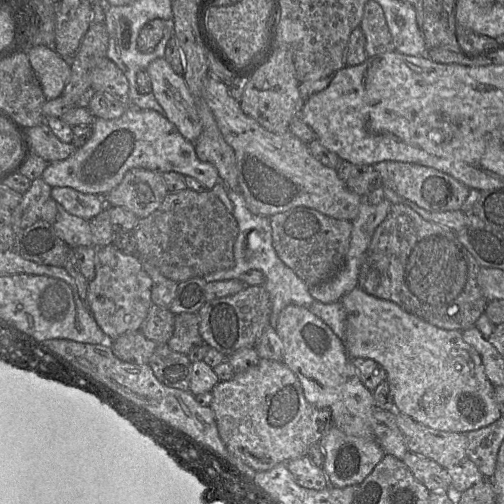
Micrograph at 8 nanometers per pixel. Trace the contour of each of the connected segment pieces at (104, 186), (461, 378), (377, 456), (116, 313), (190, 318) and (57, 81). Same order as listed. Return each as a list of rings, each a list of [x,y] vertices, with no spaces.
[[[129,106],[119,118],[95,118],[92,129],[88,141],[68,158],[48,162],[42,174],[48,185],[70,187],[82,193],[104,196],[118,186],[126,172],[133,168],[160,173],[178,172],[195,178],[207,190],[221,181],[213,164],[199,160],[194,143],[185,139],[172,122],[154,110]]]
[[[356,287],[340,302],[346,312],[343,343],[349,358],[369,358],[387,372],[387,381],[397,413],[401,412],[429,428],[468,433],[497,421],[502,413],[494,398],[494,386],[487,378],[478,352],[462,338],[462,331],[438,328],[406,312],[389,300],[367,294]]]
[[[332,426],[319,441],[324,451],[325,461],[322,466],[328,484],[336,488],[358,486],[382,460],[385,452],[375,439],[366,439],[347,435]]]
[[[113,244],[97,248],[95,277],[88,284],[87,307],[109,341],[141,329],[151,300],[152,279],[138,255],[125,255]]]
[[[179,313],[174,316],[174,331],[166,343],[168,347],[179,353],[188,354],[203,344],[199,333],[198,313]]]
[[[44,45],[32,46],[27,55],[47,100],[61,96],[71,76],[70,61]]]

